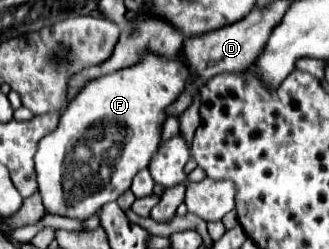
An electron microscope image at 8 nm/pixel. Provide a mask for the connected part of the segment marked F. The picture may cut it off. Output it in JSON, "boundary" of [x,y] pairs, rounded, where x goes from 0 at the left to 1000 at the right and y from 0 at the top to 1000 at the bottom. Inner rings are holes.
{"boundary":[[[441,213],[429,253],[271,325],[210,406],[173,518],[112,574],[100,647],[137,855],[264,888],[319,815],[386,767],[404,711],[471,622],[502,430],[544,390],[568,301],[556,253]]]}

